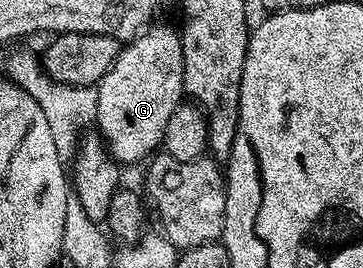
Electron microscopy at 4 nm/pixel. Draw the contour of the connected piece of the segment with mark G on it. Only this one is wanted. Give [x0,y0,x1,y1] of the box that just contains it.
[94,25,185,164]

